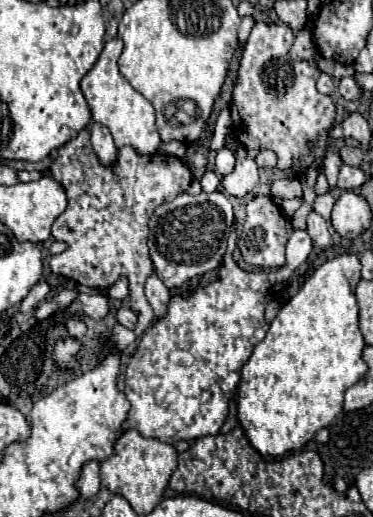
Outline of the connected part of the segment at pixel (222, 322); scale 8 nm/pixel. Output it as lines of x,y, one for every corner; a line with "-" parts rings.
293,230
287,242
287,264
271,272
245,272
229,256
225,258
219,280
197,288
191,296
173,296
169,312
163,320
157,320
141,338
137,352
133,354
125,374
125,396
131,402
129,420
125,428
137,428
145,438
155,438
167,444
179,440
197,440
201,436
215,436
227,418
229,398
241,380
241,366
251,356
251,350
265,338
269,324
263,318
265,306
279,294
295,274
295,270
307,260
313,248
313,240
305,230

